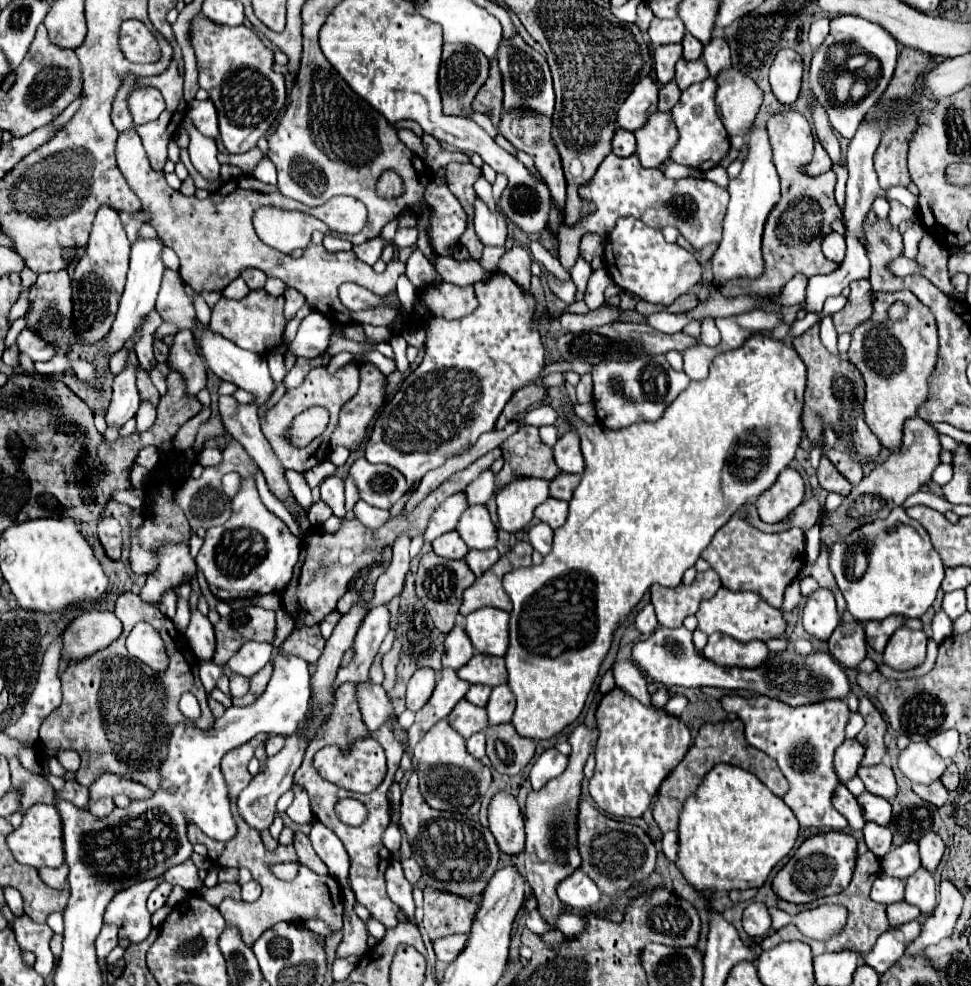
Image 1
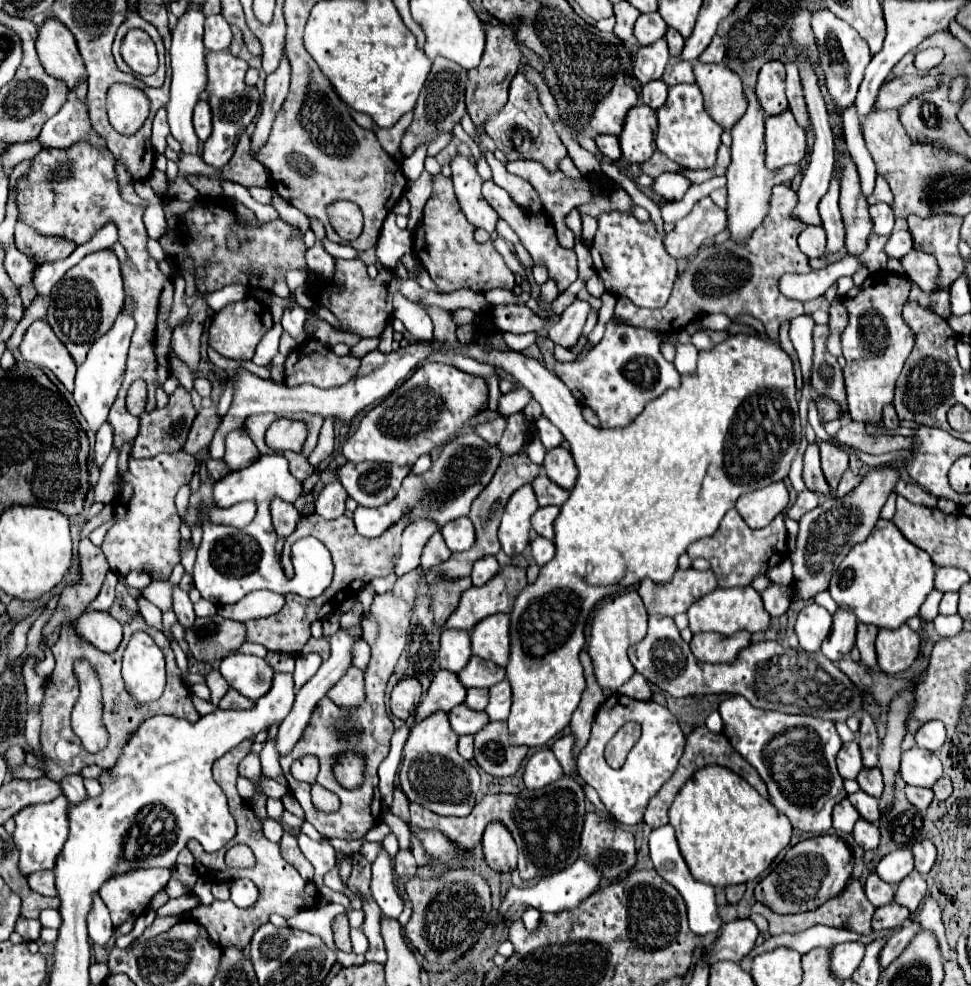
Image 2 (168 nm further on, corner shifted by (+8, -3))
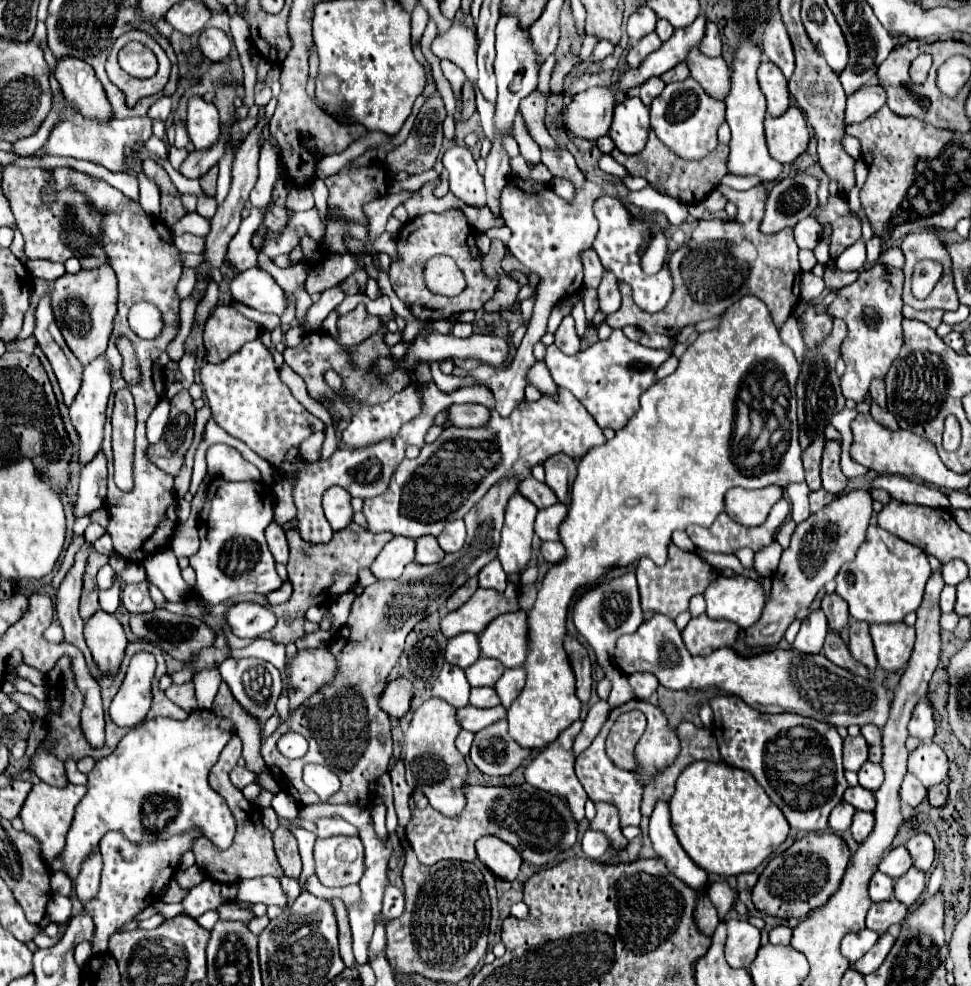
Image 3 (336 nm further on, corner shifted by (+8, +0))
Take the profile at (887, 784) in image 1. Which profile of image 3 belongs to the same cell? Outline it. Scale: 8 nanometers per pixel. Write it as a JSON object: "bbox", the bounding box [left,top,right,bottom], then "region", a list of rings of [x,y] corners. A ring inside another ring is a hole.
{"bbox":[858,762,884,792],"region":[[[866,762],[858,770],[858,778],[860,778],[860,786],[864,786],[870,792],[876,792],[880,788],[880,784],[884,782],[882,766],[880,764],[874,764],[874,762]]]}

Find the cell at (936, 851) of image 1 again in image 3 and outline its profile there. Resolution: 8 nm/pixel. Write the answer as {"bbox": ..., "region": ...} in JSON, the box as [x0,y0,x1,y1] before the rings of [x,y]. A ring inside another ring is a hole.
{"bbox":[906,834,934,872],"region":[[[918,834],[918,836],[908,840],[906,848],[908,848],[908,852],[914,860],[914,866],[922,872],[928,872],[928,868],[934,862],[934,842],[932,842],[932,838],[928,834]]]}

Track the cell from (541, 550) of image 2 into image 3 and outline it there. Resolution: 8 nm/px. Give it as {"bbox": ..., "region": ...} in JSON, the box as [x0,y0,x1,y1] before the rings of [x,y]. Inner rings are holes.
{"bbox":[540,542,564,564],"region":[[[542,542],[540,552],[542,552],[546,562],[554,564],[554,562],[558,562],[564,556],[564,546],[560,542]]]}

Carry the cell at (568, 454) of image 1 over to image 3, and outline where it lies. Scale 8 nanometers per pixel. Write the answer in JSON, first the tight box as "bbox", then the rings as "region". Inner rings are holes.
{"bbox":[544,454,576,504],"region":[[[554,454],[544,462],[546,484],[554,490],[560,502],[570,504],[570,484],[576,476],[576,462],[566,454]]]}

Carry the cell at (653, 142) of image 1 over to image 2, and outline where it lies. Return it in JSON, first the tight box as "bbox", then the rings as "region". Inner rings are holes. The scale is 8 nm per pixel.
{"bbox":[618,105,658,163],"region":[[[636,105],[628,111],[624,119],[622,133],[618,135],[622,157],[630,163],[644,163],[656,151],[654,135],[656,135],[658,119],[656,111],[644,105]]]}

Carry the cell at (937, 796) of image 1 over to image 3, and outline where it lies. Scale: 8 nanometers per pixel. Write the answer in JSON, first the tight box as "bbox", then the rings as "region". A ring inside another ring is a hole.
{"bbox":[900,774,928,806],"region":[[[906,774],[904,776],[904,782],[902,782],[902,790],[900,790],[900,796],[906,804],[910,806],[918,806],[926,796],[928,796],[928,790],[920,784],[920,780],[916,780],[912,774]]]}

